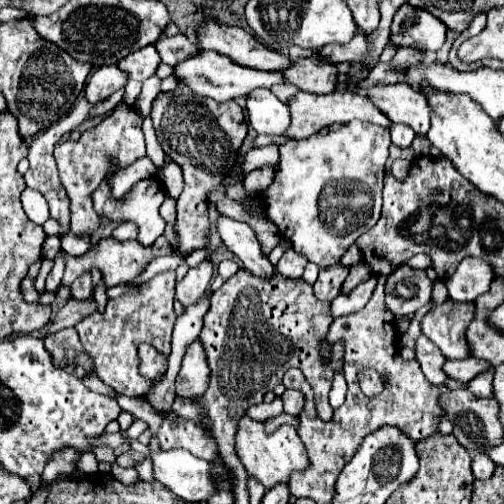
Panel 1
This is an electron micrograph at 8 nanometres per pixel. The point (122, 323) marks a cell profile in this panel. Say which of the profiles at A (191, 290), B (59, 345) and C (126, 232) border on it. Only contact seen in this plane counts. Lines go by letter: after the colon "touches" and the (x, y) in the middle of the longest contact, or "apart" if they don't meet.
A: touches (174, 290)
B: touches (85, 349)
C: apart

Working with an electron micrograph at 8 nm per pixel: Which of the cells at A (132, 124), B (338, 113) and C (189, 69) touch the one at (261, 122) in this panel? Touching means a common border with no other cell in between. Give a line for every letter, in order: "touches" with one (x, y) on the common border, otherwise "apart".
A: apart
B: touches (289, 118)
C: touches (257, 88)

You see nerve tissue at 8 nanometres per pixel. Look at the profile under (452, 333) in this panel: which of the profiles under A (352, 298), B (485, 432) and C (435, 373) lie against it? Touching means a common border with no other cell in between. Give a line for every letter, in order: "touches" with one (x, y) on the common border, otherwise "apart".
A: apart
B: apart
C: touches (435, 345)

